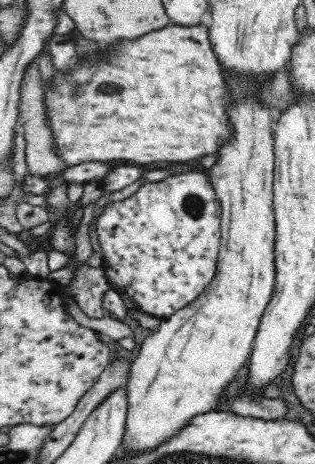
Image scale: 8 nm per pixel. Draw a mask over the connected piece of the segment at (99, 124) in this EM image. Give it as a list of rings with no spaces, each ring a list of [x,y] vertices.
[[[169,24],[157,30],[147,32],[135,40],[117,40],[102,44],[98,54],[93,56],[83,56],[83,60],[74,58],[73,68],[68,70],[54,70],[54,74],[49,82],[43,81],[43,96],[45,96],[45,106],[49,114],[49,124],[55,140],[55,150],[64,163],[68,166],[81,164],[84,162],[111,162],[111,160],[129,160],[137,164],[145,165],[151,162],[187,162],[195,160],[205,154],[215,155],[219,150],[219,144],[229,138],[229,119],[227,119],[227,102],[231,104],[231,98],[227,96],[227,84],[223,69],[217,63],[215,53],[209,41],[207,26],[203,24],[195,26],[183,26]]]

